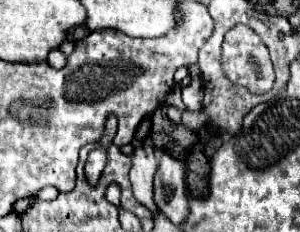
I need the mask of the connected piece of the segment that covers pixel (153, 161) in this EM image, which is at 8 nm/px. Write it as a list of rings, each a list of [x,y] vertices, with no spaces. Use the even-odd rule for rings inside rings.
[[[145,138],[143,146],[135,148],[133,152],[133,166],[131,166],[131,186],[135,198],[147,206],[151,212],[157,212],[157,206],[153,202],[153,176],[157,172],[157,158],[155,158],[155,146],[151,138]]]

